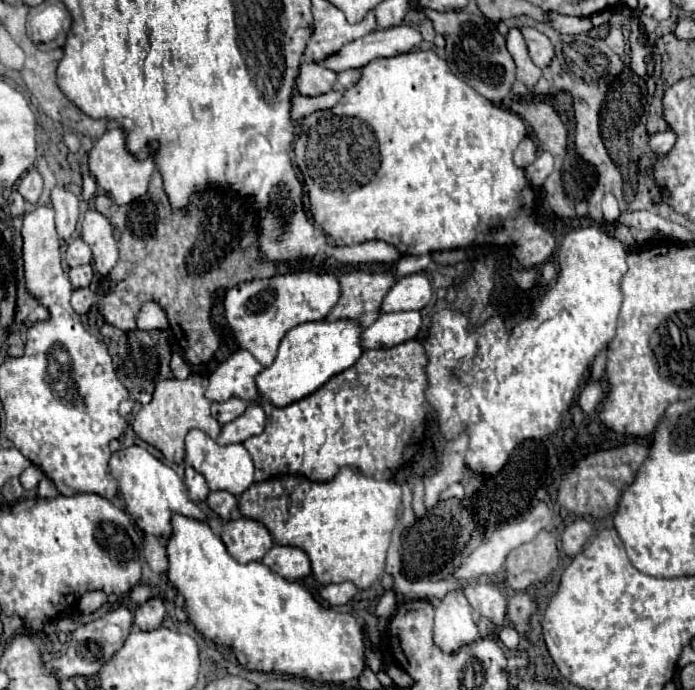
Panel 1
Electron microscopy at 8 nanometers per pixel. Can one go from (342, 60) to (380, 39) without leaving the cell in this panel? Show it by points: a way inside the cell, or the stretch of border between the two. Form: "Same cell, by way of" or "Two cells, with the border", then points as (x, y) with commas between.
Same cell, by way of (364, 56)

